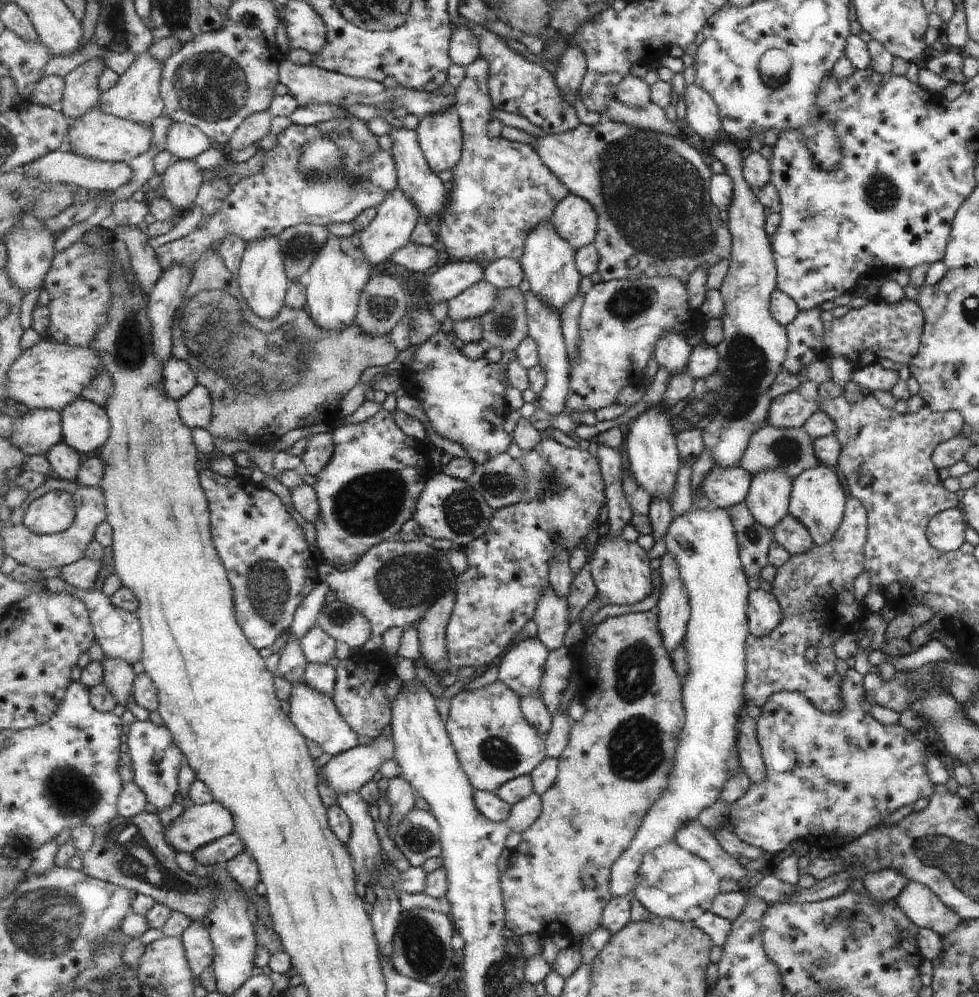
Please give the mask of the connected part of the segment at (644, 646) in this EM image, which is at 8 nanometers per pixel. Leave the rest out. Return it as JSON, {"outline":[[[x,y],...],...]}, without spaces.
{"outline":[[[657,609],[647,612],[633,612],[622,616],[611,616],[605,622],[597,626],[597,630],[586,636],[580,643],[581,654],[574,656],[574,663],[577,671],[580,672],[580,692],[578,697],[580,702],[586,706],[586,713],[582,719],[572,724],[569,736],[569,746],[563,756],[559,758],[560,772],[557,782],[549,788],[542,797],[544,801],[543,814],[531,828],[527,828],[522,835],[522,841],[511,851],[509,866],[505,868],[502,875],[503,899],[507,906],[507,927],[515,935],[535,933],[541,940],[554,937],[555,934],[564,936],[570,940],[570,944],[577,949],[579,942],[587,938],[587,934],[593,934],[595,930],[603,929],[603,916],[607,908],[614,899],[611,894],[611,880],[614,865],[622,858],[623,852],[635,841],[635,834],[639,833],[639,826],[643,825],[643,818],[650,813],[651,808],[659,798],[663,797],[663,792],[667,790],[671,779],[671,770],[675,767],[675,750],[679,748],[679,734],[683,732],[685,726],[686,711],[683,708],[682,680],[678,671],[675,670],[672,656],[667,652],[663,644],[663,634],[659,630],[659,620]]]}

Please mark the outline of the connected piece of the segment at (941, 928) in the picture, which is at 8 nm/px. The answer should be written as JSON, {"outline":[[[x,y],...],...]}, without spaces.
{"outline":[[[917,882],[905,884],[895,900],[905,918],[919,929],[931,930],[939,937],[947,936],[961,922],[961,918],[945,908],[931,890]]]}

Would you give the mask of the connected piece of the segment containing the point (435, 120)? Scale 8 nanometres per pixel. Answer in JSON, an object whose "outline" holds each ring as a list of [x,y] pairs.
{"outline":[[[447,110],[423,118],[414,129],[419,138],[427,164],[435,173],[452,171],[462,161],[463,130],[459,114]]]}

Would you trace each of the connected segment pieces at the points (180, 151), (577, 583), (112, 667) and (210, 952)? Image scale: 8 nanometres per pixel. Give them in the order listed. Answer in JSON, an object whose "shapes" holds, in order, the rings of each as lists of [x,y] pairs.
{"shapes":[[[[174,122],[167,131],[165,149],[178,159],[193,159],[211,148],[211,138],[201,128]]],[[[588,567],[581,569],[575,576],[571,594],[567,597],[569,604],[569,620],[571,624],[579,620],[579,614],[591,604],[591,600],[600,596],[594,576]]],[[[105,658],[103,662],[105,668],[104,684],[120,705],[126,706],[127,698],[132,695],[134,697],[135,682],[138,676],[133,672],[132,666],[117,660],[117,658]]],[[[193,921],[180,938],[186,947],[191,974],[196,979],[214,962],[215,950],[209,932],[202,922]]]]}

